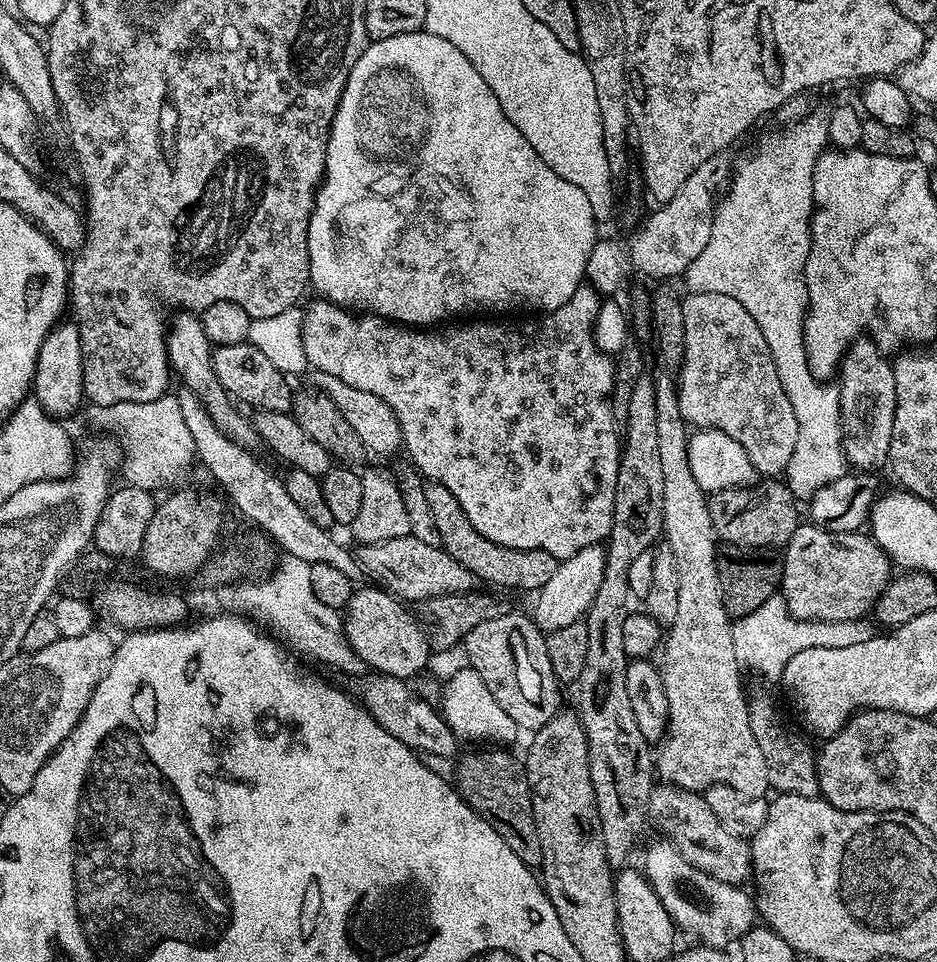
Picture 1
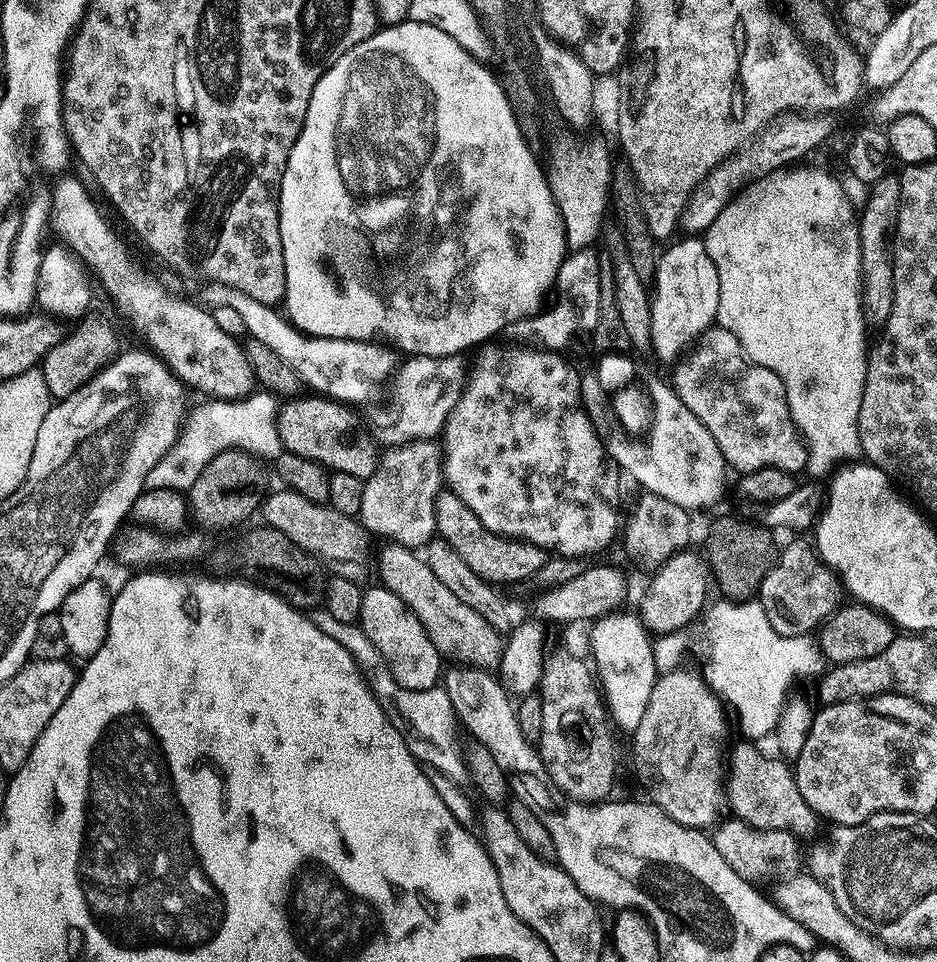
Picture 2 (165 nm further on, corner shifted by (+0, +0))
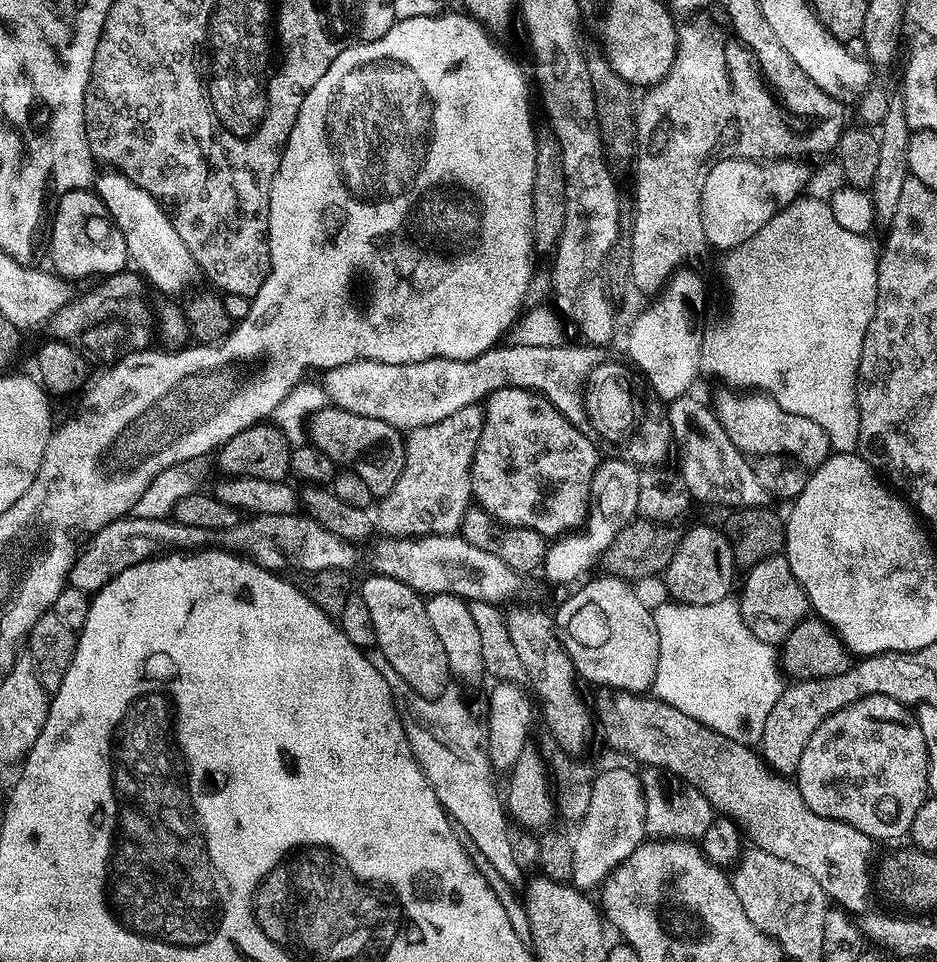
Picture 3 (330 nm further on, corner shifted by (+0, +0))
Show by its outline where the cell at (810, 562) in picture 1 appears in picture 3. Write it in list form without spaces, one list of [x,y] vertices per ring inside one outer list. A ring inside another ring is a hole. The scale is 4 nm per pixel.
[[[781,554],[758,562],[747,569],[744,589],[738,595],[740,613],[746,626],[755,636],[773,646],[783,645],[796,626],[809,615],[810,605],[804,588],[794,578],[788,565],[788,557]]]

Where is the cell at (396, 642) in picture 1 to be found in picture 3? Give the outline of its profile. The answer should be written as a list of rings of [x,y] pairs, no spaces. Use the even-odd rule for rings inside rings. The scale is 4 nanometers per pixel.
[[[372,574],[361,588],[359,585],[358,595],[366,602],[374,621],[375,647],[386,654],[390,666],[394,666],[420,696],[437,700],[445,695],[450,681],[448,659],[442,642],[438,642],[438,634],[434,634],[434,626],[430,626],[425,597],[402,582],[379,574]]]

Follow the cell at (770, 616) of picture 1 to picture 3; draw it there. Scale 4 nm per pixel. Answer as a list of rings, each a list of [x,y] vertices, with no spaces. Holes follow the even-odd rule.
[[[729,598],[722,602],[710,602],[710,606],[693,604],[655,605],[656,629],[660,639],[660,657],[654,685],[655,699],[665,700],[670,706],[690,714],[710,730],[722,734],[739,744],[756,746],[760,744],[762,730],[766,730],[766,718],[774,710],[780,693],[786,687],[782,675],[782,664],[773,645],[759,640],[746,626],[740,613],[739,603]]]

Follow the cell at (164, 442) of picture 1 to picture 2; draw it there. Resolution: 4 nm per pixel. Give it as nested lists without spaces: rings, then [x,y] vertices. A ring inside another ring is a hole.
[[[267,390],[253,391],[242,400],[203,401],[187,417],[186,423],[176,435],[176,441],[161,458],[154,470],[144,480],[145,488],[165,488],[175,492],[184,492],[206,470],[206,466],[219,452],[239,450],[256,457],[261,462],[274,462],[285,451],[276,426],[278,400]]]

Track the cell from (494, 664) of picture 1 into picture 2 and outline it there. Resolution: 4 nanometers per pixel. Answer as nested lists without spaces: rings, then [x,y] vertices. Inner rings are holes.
[[[391,542],[383,545],[385,548],[378,552],[379,583],[390,589],[402,602],[408,604],[410,610],[422,622],[426,634],[430,634],[430,642],[440,651],[441,657],[448,656],[460,666],[471,666],[485,670],[496,670],[500,667],[500,659],[504,654],[505,637],[496,632],[478,610],[470,610],[466,602],[461,602],[451,591],[442,586],[440,579],[426,566],[423,555],[413,549]]]

